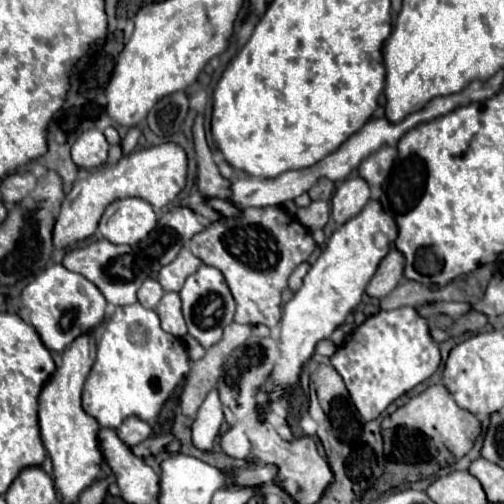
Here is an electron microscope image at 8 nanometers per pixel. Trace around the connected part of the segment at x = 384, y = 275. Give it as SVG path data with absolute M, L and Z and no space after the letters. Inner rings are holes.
M393 247L385 255L385 259L379 263L377 273L369 281L367 295L381 299L381 297L389 295L399 285L401 279L403 279L403 255Z

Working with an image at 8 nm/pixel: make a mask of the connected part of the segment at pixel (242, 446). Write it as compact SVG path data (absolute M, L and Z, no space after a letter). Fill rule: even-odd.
M231 425L225 435L221 435L221 449L233 459L247 459L251 455L251 443L241 425Z

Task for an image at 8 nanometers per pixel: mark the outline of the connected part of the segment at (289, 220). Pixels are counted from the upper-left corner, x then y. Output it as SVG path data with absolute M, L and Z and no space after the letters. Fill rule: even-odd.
M249 207L249 209L241 209L241 217L233 217L233 219L223 217L221 221L211 223L201 235L195 235L189 241L189 249L193 251L193 255L197 255L205 265L217 267L223 273L223 277L225 277L225 281L231 289L231 295L237 303L235 321L243 323L243 325L263 323L267 327L275 327L281 321L281 305L283 305L281 293L287 287L287 279L299 263L309 259L309 255L313 253L315 247L317 245L315 245L311 233L285 207L263 207L263 209Z

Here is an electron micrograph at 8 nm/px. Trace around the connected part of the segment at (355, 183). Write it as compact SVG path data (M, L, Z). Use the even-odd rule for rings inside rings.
M363 177L345 179L343 183L339 183L331 199L331 217L337 221L337 225L343 225L367 205L369 197L371 197L371 191Z

